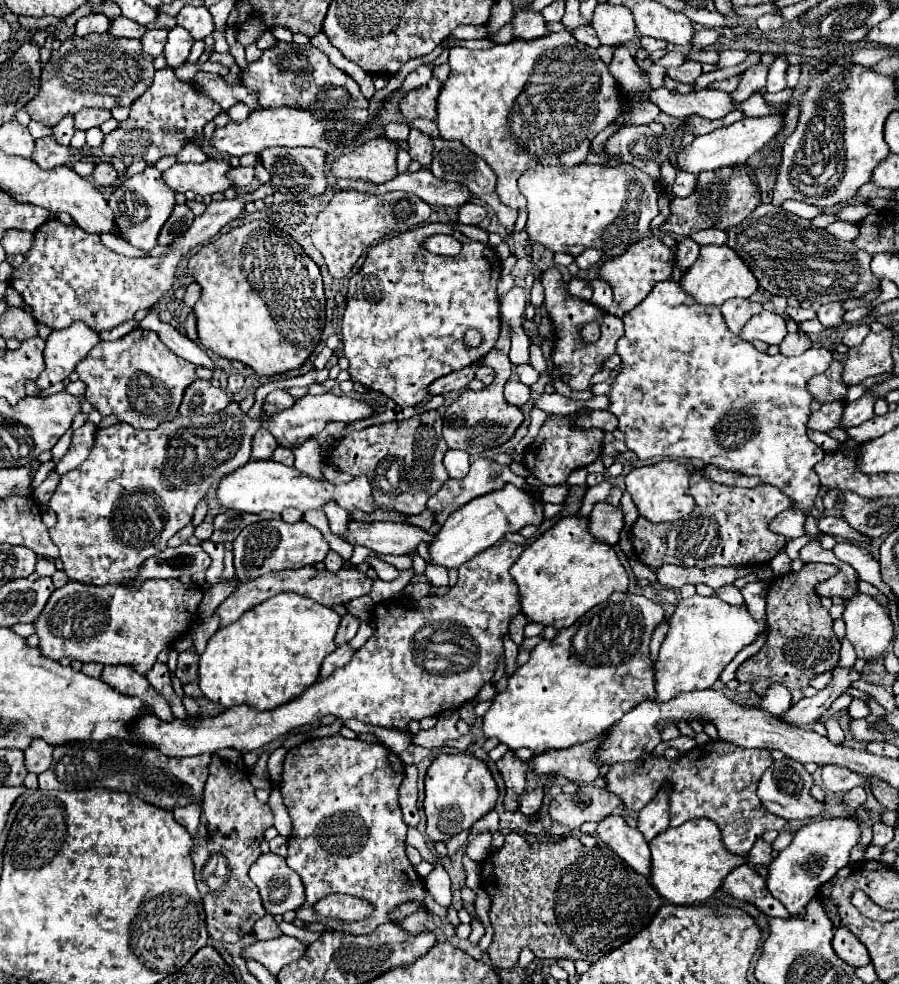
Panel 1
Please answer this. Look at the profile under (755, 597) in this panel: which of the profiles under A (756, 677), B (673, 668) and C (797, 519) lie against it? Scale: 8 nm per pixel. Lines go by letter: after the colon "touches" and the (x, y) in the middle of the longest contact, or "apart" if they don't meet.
A: touches (765, 603)
B: touches (752, 614)
C: apart

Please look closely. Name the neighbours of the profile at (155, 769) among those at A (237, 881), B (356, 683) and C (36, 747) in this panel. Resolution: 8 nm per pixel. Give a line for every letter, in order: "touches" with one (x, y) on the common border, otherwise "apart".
A: touches (206, 778)
B: touches (176, 756)
C: touches (50, 762)

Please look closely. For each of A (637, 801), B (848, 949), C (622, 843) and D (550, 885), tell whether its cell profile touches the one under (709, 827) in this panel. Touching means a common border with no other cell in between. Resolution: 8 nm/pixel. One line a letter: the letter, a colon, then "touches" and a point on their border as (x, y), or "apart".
A: touches (718, 829)
B: apart
C: touches (651, 860)
D: touches (657, 891)

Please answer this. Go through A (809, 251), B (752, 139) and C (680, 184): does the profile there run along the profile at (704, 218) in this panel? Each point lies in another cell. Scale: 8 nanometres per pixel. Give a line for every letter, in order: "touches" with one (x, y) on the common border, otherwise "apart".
A: touches (745, 217)
B: touches (721, 167)
C: touches (691, 193)

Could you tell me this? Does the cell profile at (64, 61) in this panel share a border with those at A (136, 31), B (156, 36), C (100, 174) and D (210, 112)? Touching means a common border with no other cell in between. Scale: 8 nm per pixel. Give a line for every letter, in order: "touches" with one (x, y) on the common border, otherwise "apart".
A: touches (122, 37)
B: touches (144, 50)
C: apart
D: touches (145, 91)

